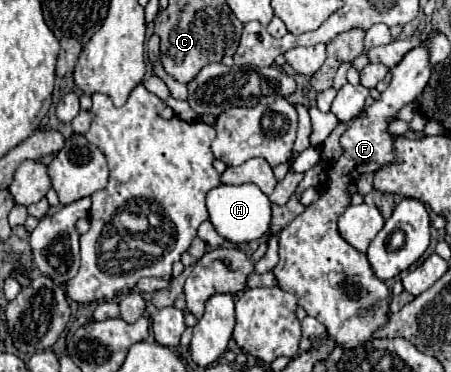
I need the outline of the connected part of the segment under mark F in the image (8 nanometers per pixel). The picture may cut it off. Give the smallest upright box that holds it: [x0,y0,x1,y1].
[274,47,430,349]

